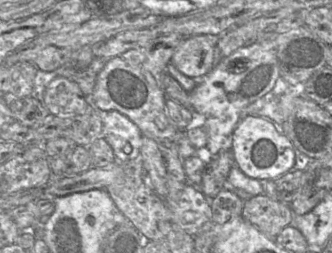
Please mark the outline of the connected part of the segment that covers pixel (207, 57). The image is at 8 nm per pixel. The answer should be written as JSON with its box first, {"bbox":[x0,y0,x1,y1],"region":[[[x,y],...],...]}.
{"bbox":[171,35,218,80],"region":[[[194,35],[186,37],[175,49],[171,62],[184,75],[198,80],[216,64],[218,36]]]}

